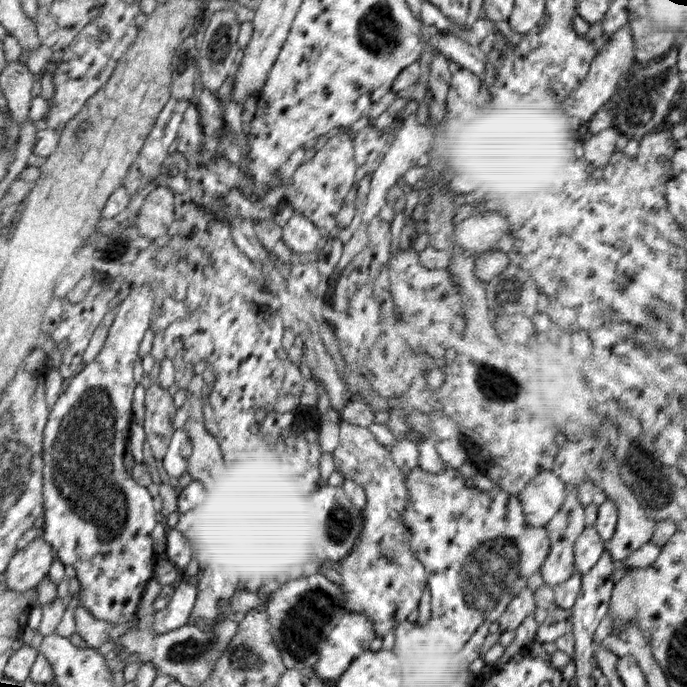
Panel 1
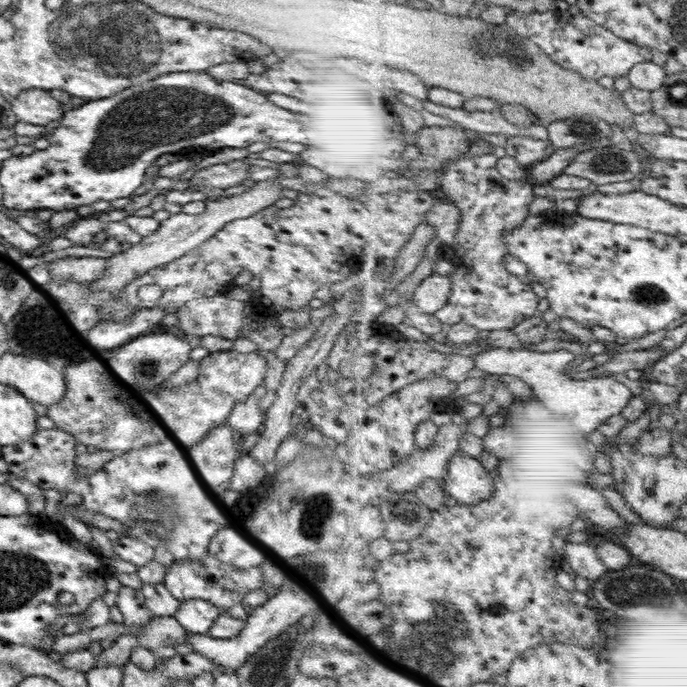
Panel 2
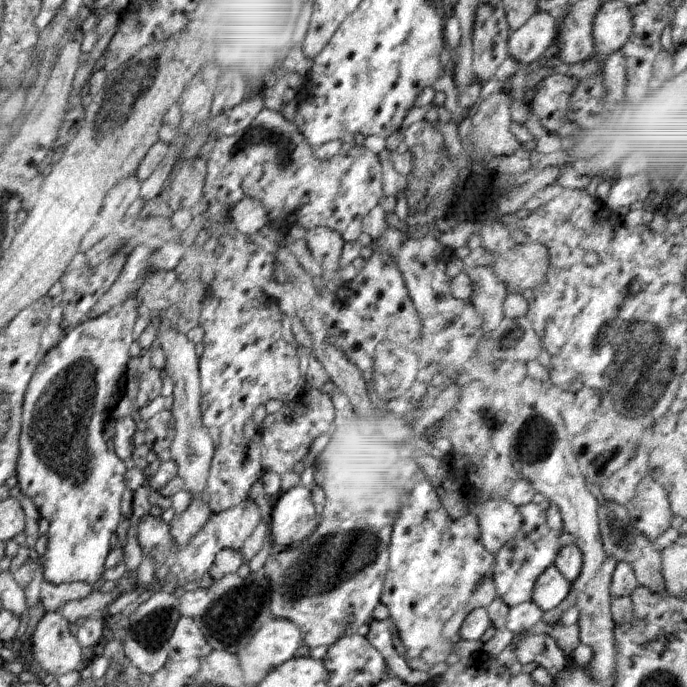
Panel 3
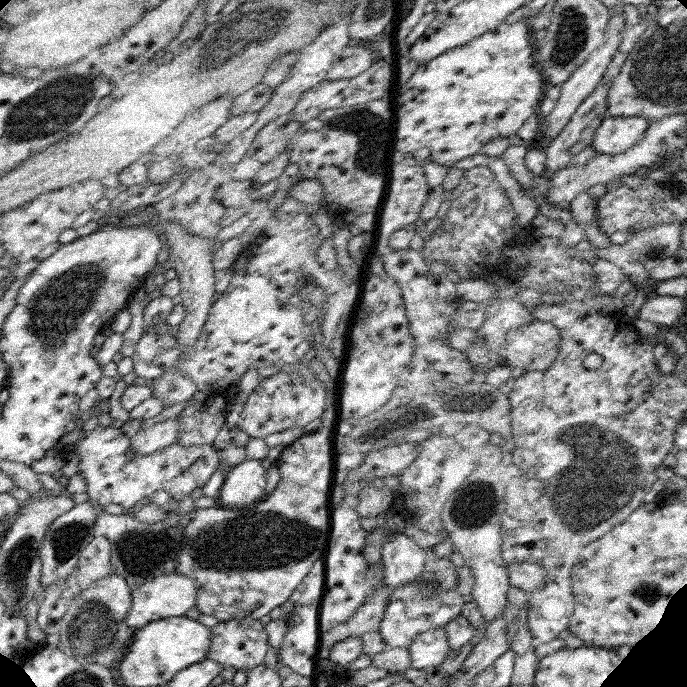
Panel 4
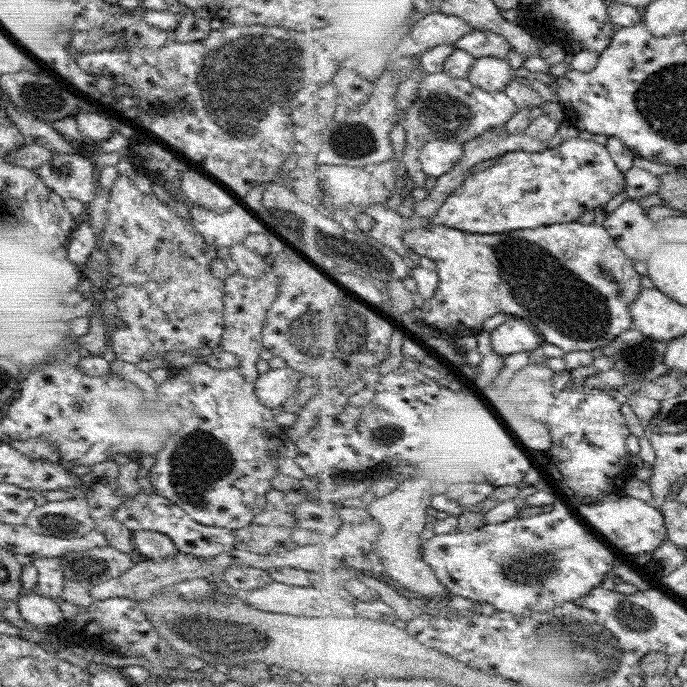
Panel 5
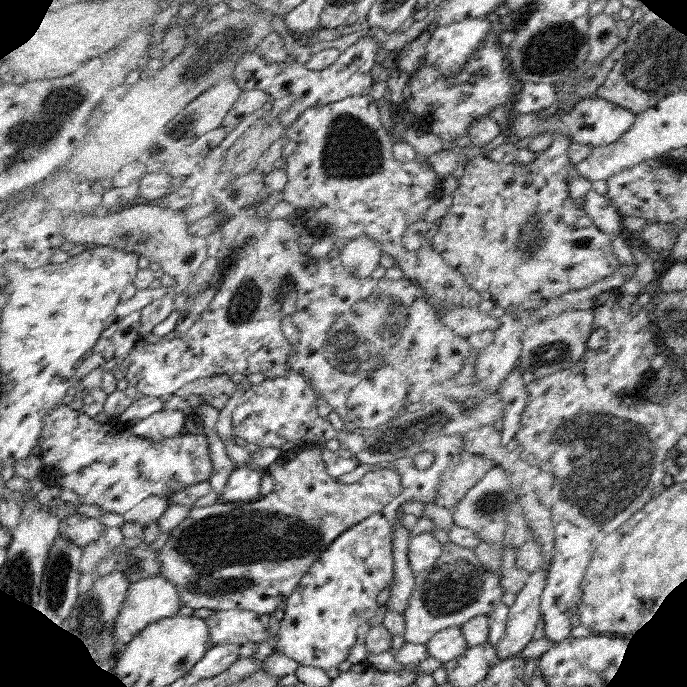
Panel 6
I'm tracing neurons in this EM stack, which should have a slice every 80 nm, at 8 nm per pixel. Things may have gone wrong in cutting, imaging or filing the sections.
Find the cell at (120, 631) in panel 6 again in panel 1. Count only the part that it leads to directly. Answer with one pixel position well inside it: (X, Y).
(354, 635)

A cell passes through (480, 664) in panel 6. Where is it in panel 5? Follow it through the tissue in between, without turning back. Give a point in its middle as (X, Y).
(484, 43)

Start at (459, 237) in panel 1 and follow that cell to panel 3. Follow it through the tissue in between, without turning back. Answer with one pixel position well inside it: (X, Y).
(527, 265)

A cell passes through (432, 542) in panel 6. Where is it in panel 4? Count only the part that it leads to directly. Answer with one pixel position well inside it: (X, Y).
(403, 560)

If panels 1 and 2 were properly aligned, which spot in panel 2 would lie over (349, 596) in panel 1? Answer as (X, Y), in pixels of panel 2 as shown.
(90, 375)

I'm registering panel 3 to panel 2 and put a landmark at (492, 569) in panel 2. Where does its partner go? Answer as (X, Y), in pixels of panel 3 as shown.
(597, 280)

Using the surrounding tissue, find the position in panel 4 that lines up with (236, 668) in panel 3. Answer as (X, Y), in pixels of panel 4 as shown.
(132, 602)

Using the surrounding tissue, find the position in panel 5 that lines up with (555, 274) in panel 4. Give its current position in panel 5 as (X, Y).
(144, 224)

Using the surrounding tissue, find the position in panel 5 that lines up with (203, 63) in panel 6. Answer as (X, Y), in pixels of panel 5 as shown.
(244, 636)

